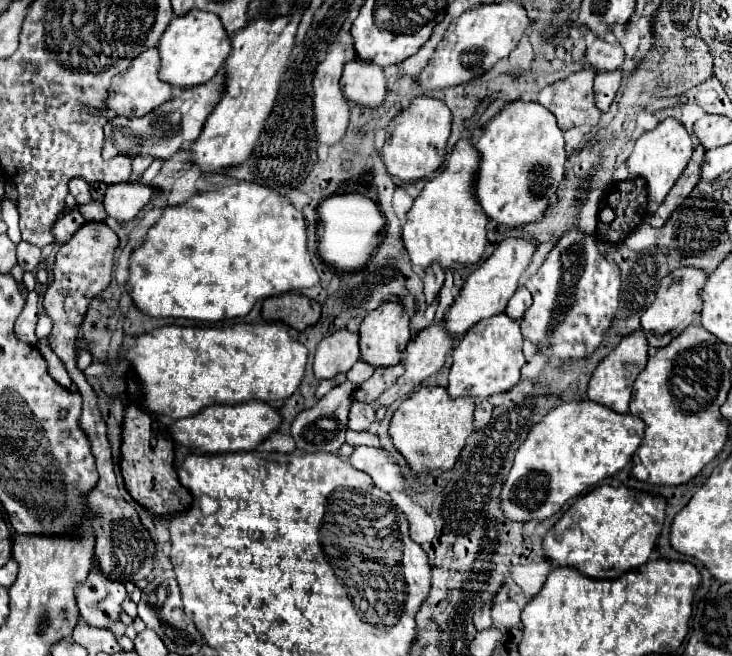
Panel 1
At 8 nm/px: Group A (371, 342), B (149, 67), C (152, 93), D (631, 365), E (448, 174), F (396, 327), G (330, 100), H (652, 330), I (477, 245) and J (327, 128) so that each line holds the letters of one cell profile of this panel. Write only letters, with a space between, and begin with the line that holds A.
A F
B C
D
E I
G J
H

